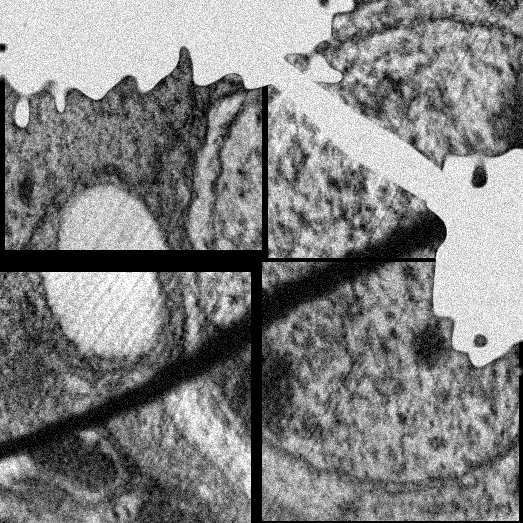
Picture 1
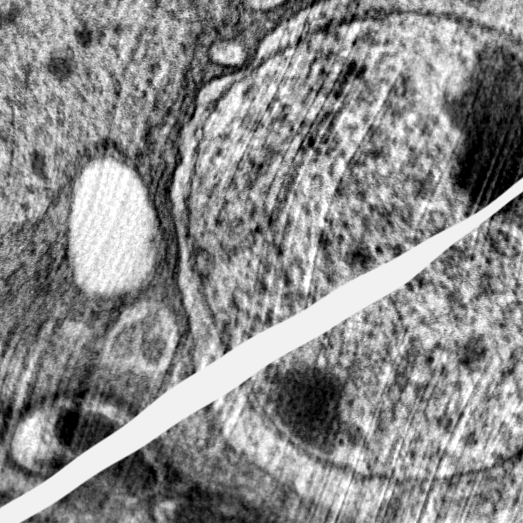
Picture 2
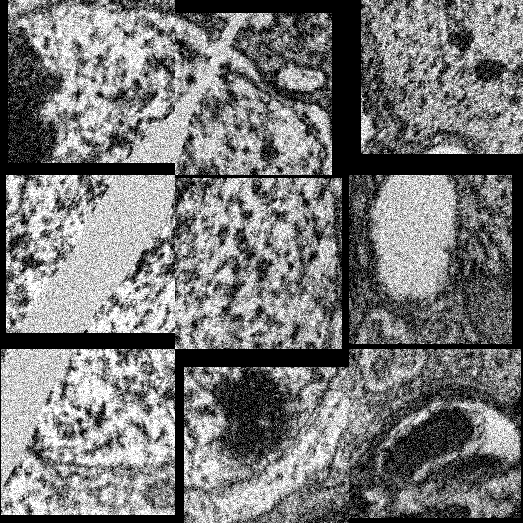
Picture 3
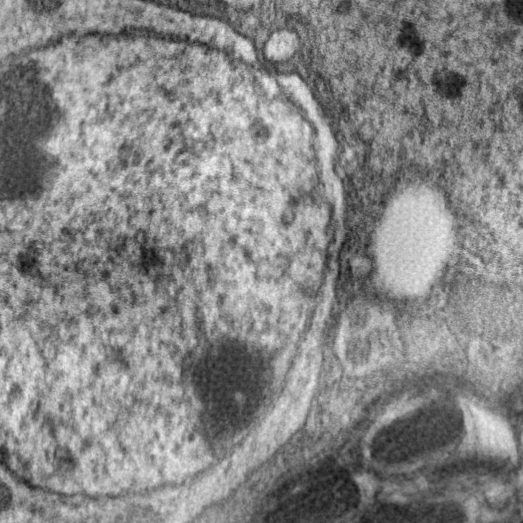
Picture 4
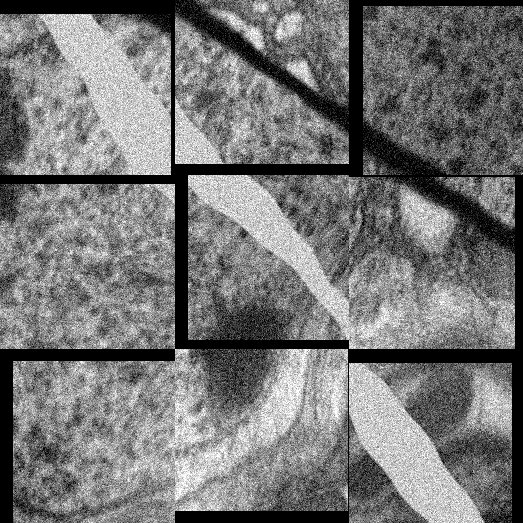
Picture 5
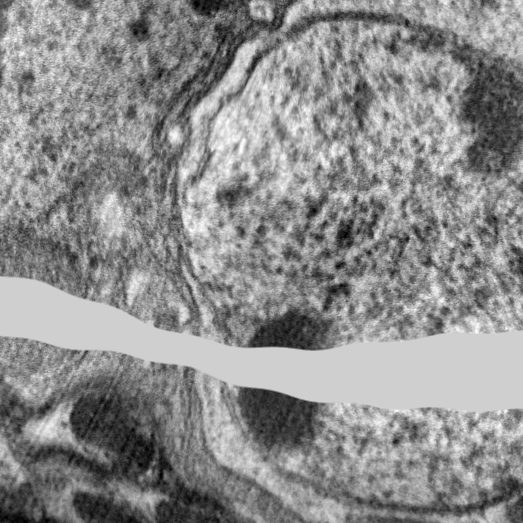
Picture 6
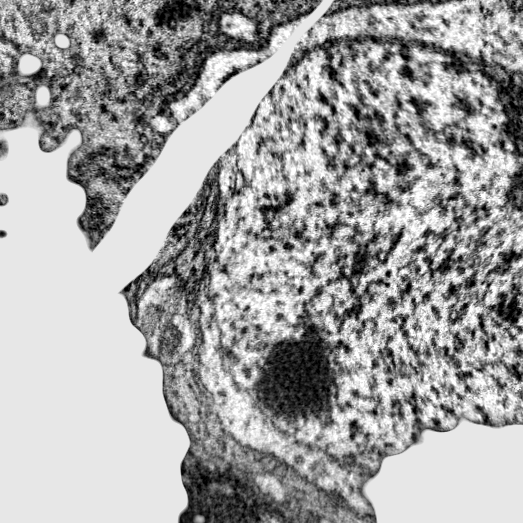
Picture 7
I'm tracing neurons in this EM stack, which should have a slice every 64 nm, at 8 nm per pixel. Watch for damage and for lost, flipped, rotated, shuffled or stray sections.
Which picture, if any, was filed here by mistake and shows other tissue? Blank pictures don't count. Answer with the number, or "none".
none

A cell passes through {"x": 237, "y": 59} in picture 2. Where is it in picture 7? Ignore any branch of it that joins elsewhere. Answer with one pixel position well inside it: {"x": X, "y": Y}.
{"x": 236, "y": 25}

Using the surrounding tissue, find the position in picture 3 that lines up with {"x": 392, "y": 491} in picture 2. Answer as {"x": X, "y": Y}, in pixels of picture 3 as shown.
{"x": 169, "y": 476}

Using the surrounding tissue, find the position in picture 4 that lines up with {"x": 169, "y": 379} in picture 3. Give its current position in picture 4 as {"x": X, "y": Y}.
{"x": 162, "y": 394}

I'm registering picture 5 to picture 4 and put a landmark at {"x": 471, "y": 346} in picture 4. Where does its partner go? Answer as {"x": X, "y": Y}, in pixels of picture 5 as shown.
{"x": 499, "y": 310}

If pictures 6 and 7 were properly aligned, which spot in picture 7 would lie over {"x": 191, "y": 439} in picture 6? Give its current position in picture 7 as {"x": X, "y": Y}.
{"x": 207, "y": 424}

